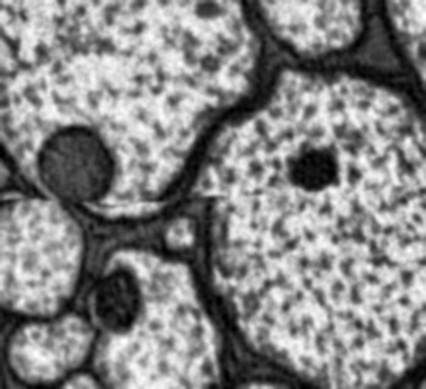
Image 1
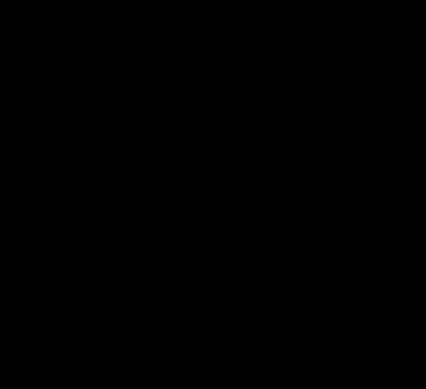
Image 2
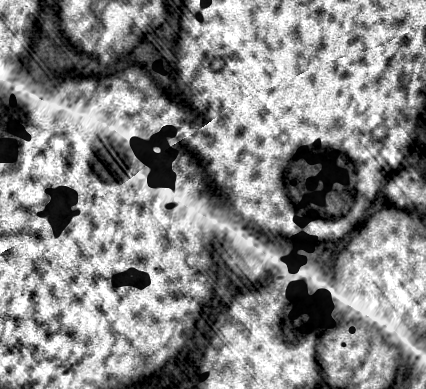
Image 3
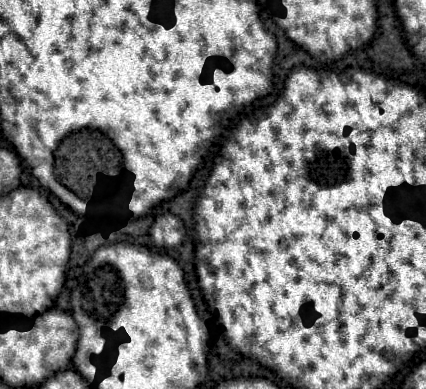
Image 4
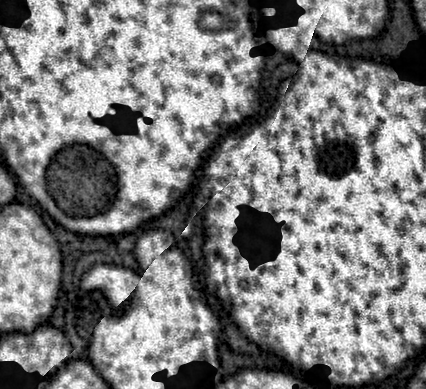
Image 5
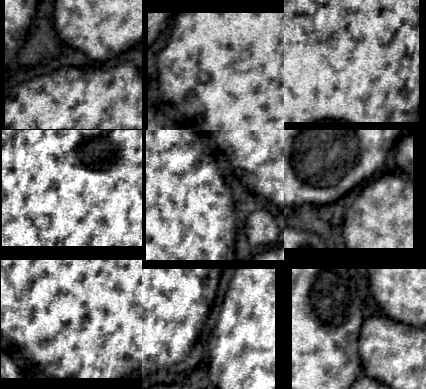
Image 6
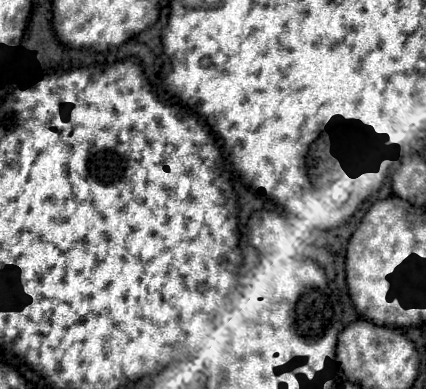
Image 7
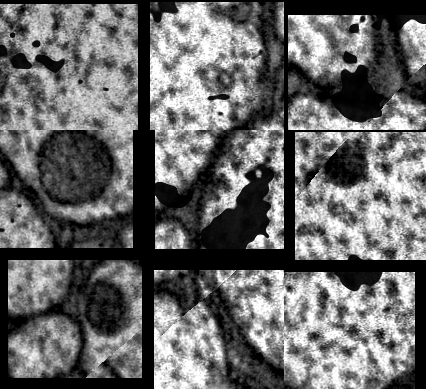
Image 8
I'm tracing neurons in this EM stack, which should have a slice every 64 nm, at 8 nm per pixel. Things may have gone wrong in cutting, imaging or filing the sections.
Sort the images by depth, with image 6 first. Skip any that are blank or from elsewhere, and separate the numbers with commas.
6, 4, 1, 5, 7, 8, 3

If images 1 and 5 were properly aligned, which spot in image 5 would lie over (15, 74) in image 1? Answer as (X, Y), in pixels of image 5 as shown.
(19, 88)

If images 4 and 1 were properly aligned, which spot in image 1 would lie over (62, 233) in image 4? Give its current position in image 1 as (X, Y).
(76, 233)

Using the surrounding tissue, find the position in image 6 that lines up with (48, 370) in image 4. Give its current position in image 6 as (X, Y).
(385, 379)

